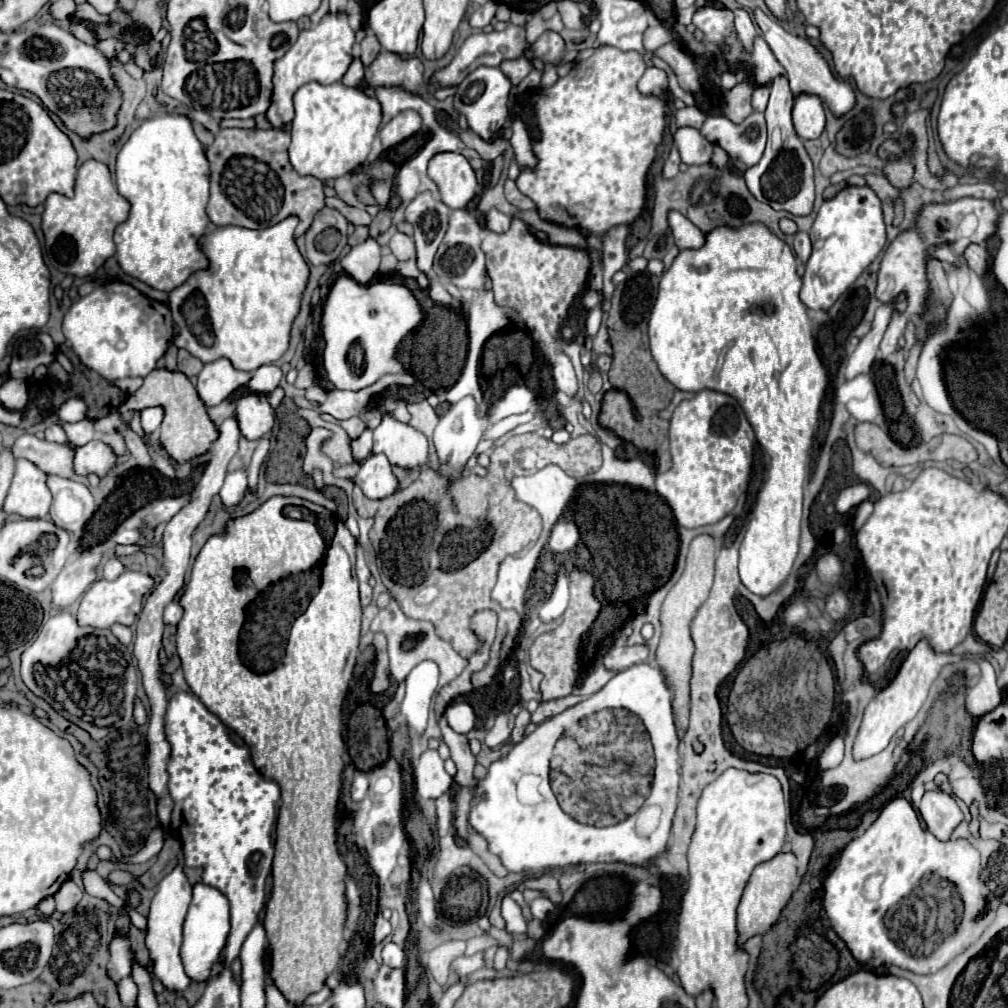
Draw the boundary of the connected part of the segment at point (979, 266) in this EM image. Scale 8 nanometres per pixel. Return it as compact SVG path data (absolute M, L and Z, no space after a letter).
M970 244L964 252L964 258L968 262L968 268L974 270L980 278L984 276L986 272L986 266L988 266L988 254L986 254L986 246L980 246L980 244Z

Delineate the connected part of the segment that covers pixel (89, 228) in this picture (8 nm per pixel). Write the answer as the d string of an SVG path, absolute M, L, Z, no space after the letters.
M86 160L76 176L74 198L50 194L44 204L42 232L50 264L60 272L78 278L94 274L110 256L114 256L116 246L112 236L128 214L130 202L118 194L108 166L98 160Z

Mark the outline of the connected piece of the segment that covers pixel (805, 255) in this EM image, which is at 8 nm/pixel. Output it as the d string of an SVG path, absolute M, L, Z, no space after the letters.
M796 232L796 238L794 238L794 252L796 256L806 262L810 258L810 252L812 252L812 246L810 246L810 238L806 232Z

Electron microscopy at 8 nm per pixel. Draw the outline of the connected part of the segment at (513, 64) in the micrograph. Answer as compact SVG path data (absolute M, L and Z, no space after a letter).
M518 58L518 60L506 60L500 64L500 70L510 78L514 86L518 86L532 70L532 62L528 58Z

